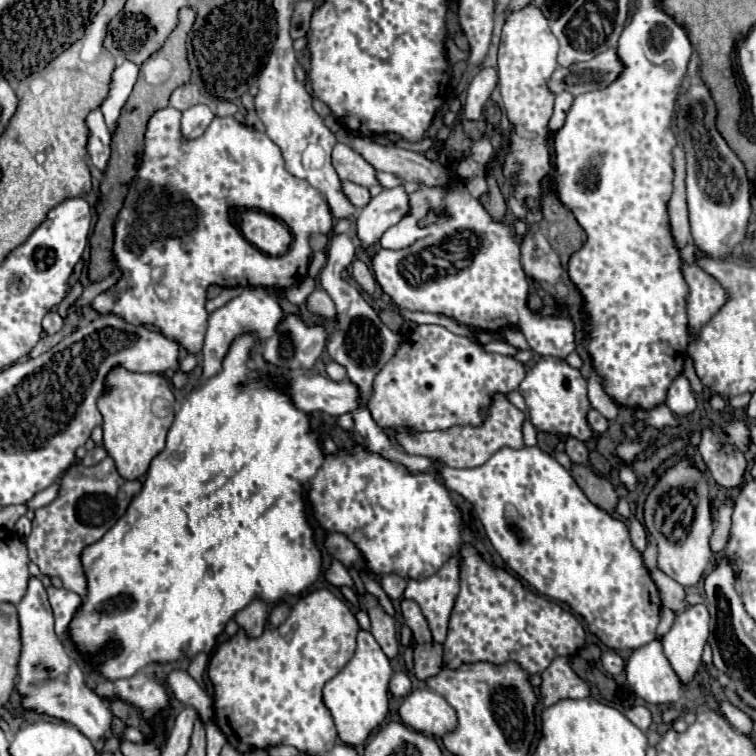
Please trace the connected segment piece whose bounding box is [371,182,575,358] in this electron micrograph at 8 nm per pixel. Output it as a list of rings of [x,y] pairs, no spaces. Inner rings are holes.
[[[461,182],[461,184],[455,184],[455,186],[449,190],[449,194],[445,196],[445,216],[437,218],[435,214],[429,214],[429,216],[423,220],[423,224],[435,224],[435,230],[433,230],[427,238],[417,240],[415,244],[411,244],[411,246],[405,248],[405,250],[385,250],[385,248],[379,248],[379,250],[373,254],[373,258],[371,258],[371,270],[373,270],[373,274],[375,274],[375,280],[377,280],[379,288],[381,288],[383,294],[387,294],[399,308],[413,310],[413,312],[443,314],[443,316],[449,316],[449,318],[453,318],[453,320],[457,320],[457,322],[461,322],[461,324],[465,324],[465,326],[469,326],[469,328],[473,328],[473,330],[485,330],[485,332],[497,332],[497,330],[503,330],[503,328],[507,328],[507,326],[517,326],[517,328],[523,332],[523,336],[527,338],[527,342],[531,344],[531,350],[537,352],[539,356],[565,358],[567,354],[573,352],[573,348],[575,348],[575,326],[573,326],[573,322],[571,322],[569,318],[565,318],[565,316],[553,316],[553,314],[555,314],[555,308],[545,308],[545,310],[539,312],[539,314],[535,314],[535,312],[531,312],[531,310],[527,308],[529,281],[523,271],[521,262],[519,262],[519,246],[517,246],[515,238],[513,238],[511,226],[507,226],[505,222],[495,222],[495,220],[491,220],[491,216],[485,212],[485,208],[467,192],[467,188],[465,188],[463,182]]]

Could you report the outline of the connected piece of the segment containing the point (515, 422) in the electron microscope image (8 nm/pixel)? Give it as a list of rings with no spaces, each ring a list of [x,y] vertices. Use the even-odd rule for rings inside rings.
[[[493,394],[489,408],[483,408],[483,424],[481,426],[465,426],[465,428],[449,428],[445,432],[395,432],[397,442],[407,454],[429,456],[445,462],[451,468],[475,468],[485,464],[497,450],[503,446],[523,448],[523,420],[525,414],[515,408],[505,394]]]

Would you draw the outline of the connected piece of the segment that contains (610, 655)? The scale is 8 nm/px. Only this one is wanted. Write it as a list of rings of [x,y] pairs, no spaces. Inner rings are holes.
[[[613,650],[605,652],[605,654],[601,656],[601,662],[603,662],[603,668],[605,668],[609,674],[613,674],[613,676],[621,674],[623,668],[625,668],[625,662],[623,662],[621,656],[619,656],[617,652],[613,652]]]

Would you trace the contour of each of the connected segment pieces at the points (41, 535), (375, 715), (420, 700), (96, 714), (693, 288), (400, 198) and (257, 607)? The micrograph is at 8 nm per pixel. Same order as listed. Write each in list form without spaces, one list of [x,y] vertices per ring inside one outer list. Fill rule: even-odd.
[[[107,456],[99,464],[85,468],[75,462],[59,478],[57,498],[35,510],[31,536],[25,540],[31,562],[35,562],[41,574],[57,576],[63,588],[85,596],[85,574],[81,568],[79,554],[85,546],[97,542],[127,510],[131,498],[141,490],[141,480],[125,480],[117,474],[113,460]]]
[[[361,630],[357,634],[357,650],[347,666],[331,678],[323,688],[323,704],[331,712],[331,718],[337,726],[339,738],[357,748],[365,744],[367,736],[385,720],[389,706],[389,680],[393,676],[389,658],[383,654],[381,646],[375,642],[371,632]]]
[[[429,688],[411,690],[399,708],[399,716],[403,724],[433,738],[443,738],[457,728],[455,710],[441,694]]]
[[[37,576],[29,578],[27,592],[23,600],[17,604],[19,610],[19,622],[21,622],[21,660],[19,660],[19,684],[17,690],[23,698],[25,708],[33,708],[39,714],[47,714],[59,720],[65,720],[73,726],[77,726],[87,738],[99,740],[99,738],[113,738],[111,730],[111,710],[107,708],[107,702],[99,698],[93,690],[89,690],[83,682],[83,670],[79,664],[73,662],[73,658],[63,648],[61,640],[55,636],[53,630],[53,612],[47,602],[45,586]]]
[[[683,264],[683,276],[689,284],[689,326],[693,328],[693,332],[699,332],[699,328],[705,326],[711,316],[717,314],[719,308],[727,302],[727,292],[713,276],[705,274],[697,264]]]
[[[403,186],[383,190],[371,198],[371,202],[359,210],[355,222],[355,238],[361,248],[371,248],[379,242],[381,234],[399,222],[409,212],[407,192]]]
[[[253,600],[247,604],[241,612],[237,612],[235,622],[249,634],[249,636],[261,636],[261,632],[267,626],[267,616],[269,616],[269,606],[263,600]]]

